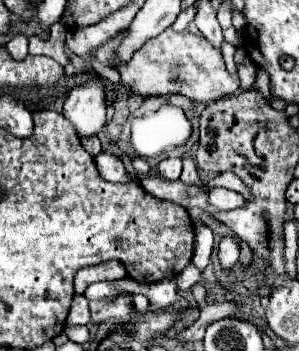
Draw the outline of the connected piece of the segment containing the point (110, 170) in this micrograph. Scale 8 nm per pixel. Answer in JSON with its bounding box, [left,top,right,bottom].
[95,152,131,182]

